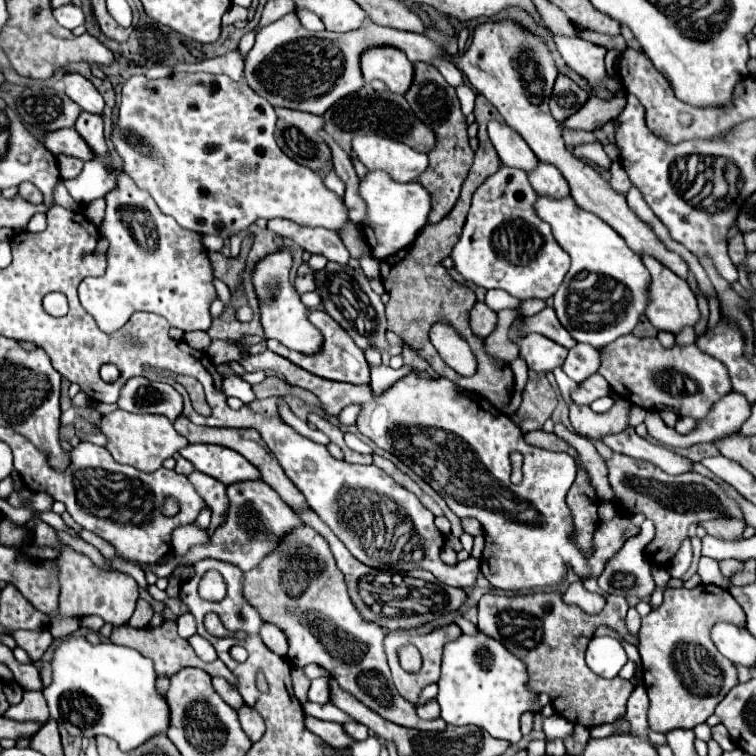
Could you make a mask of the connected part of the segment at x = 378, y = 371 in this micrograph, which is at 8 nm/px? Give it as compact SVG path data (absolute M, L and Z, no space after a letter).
M381 364L381 366L371 366L371 388L373 388L377 394L381 394L381 392L385 392L391 384L395 384L399 378L403 378L407 372L415 372L415 374L419 374L419 376L429 378L429 374L417 372L417 370L409 368L409 366L401 366L399 370L393 370L393 368Z

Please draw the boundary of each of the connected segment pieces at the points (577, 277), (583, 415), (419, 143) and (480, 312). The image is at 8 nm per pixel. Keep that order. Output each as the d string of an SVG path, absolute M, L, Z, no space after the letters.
M539 196L533 208L537 216L551 226L557 244L571 256L571 268L553 296L553 308L563 328L575 342L587 342L593 348L603 348L619 336L629 334L647 304L649 272L639 254L633 252L609 224L579 208L571 196Z
M613 394L613 400L613 408L603 414L595 414L589 406L571 404L571 424L577 430L577 434L591 440L599 440L605 434L615 434L627 428L627 414L631 404L617 394Z
M371 86L361 88L359 92L353 92L351 96L345 96L343 100L337 100L325 114L323 114L323 130L343 148L351 150L351 140L361 134L379 134L387 136L399 142L405 142L417 152L429 152L435 146L435 134L411 112L407 100L401 94L395 92L375 92Z
M477 302L475 308L471 310L471 330L481 336L487 338L497 326L497 314L485 304L485 302Z

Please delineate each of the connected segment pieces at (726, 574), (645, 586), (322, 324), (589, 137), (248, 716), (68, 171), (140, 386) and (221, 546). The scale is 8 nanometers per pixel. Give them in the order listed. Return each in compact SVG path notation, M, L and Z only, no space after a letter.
M721 560L719 562L719 568L721 568L721 574L725 580L731 580L737 572L743 570L743 562L741 560Z
M646 519L641 525L641 534L625 542L625 546L607 560L605 570L597 578L603 594L623 594L649 600L655 590L651 578L651 564L643 556L643 548L655 536L652 521Z
M311 310L309 314L309 320L321 328L323 336L325 336L325 344L323 344L323 352L315 354L315 356L305 356L305 354L297 354L289 348L285 348L283 344L279 344L277 340L269 340L267 342L267 348L283 358L287 358L289 362L293 362L295 366L315 374L315 376L321 376L321 378L327 378L327 380L339 380L339 382L351 382L351 384L369 384L369 364L363 356L363 350L351 340L351 336L347 336L347 332L343 332L343 328L339 328L339 324L335 324L335 320L331 320L331 316L327 316L327 312L321 312L321 310Z
M563 128L561 132L563 132L565 144L569 144L569 146L579 146L579 144L595 142L593 132L585 132L585 130L569 130L569 128Z
M243 706L239 710L239 720L241 720L241 726L243 726L243 732L249 736L249 740L252 743L261 740L266 726L263 718L249 706Z
M63 154L57 156L57 164L59 164L59 172L61 172L63 180L75 178L81 172L81 168L83 168L83 160L71 158L71 156L63 156Z
M135 376L121 388L117 406L133 414L161 414L173 422L177 416L181 416L183 398L165 382L153 382L143 376Z
M249 480L249 482L231 484L227 488L227 496L231 500L227 522L215 530L215 534L211 536L211 540L207 544L193 546L185 556L175 556L163 566L157 566L157 564L151 566L153 572L157 572L157 576L169 576L169 574L173 574L175 568L193 566L193 564L197 564L199 560L205 560L205 558L221 560L221 562L227 562L227 564L235 564L243 572L251 570L267 556L267 552L271 552L275 548L275 544L289 530L293 530L295 526L303 524L299 520L299 516L263 480Z

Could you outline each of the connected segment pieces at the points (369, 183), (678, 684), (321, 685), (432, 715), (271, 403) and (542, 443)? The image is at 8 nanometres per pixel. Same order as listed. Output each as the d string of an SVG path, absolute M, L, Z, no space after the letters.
M375 170L375 172L367 172L359 180L359 196L367 204L367 214L361 222L361 228L363 228L367 244L373 250L373 256L379 262L385 260L387 256L393 256L395 252L407 248L411 244L411 240L415 240L415 236L419 236L423 226L427 224L427 216L431 210L431 196L417 182L403 184L403 182L393 180L385 172Z
M719 586L665 590L663 604L641 618L639 654L643 660L643 682L649 694L649 726L655 732L695 728L703 724L715 706L737 686L737 668L711 642L711 626L719 620L745 626L745 612L735 598Z
M317 678L311 680L311 688L307 692L309 702L317 702L317 704L327 704L329 702L329 686L327 686L327 678Z
M433 700L433 702L429 702L429 704L421 706L421 708L417 708L417 714L423 720L435 720L435 718L439 718L439 704L437 704L437 700Z
M267 398L267 400L255 400L251 406L251 410L263 414L263 416L277 416L277 400L281 398Z
M543 430L527 432L527 434L525 434L525 442L531 444L531 446L537 446L537 448L545 448L545 450L567 452L567 454L571 454L575 460L579 458L579 456L577 456L577 450L575 450L571 444L567 444L565 440L557 438L555 434L547 434L547 432L543 432Z

